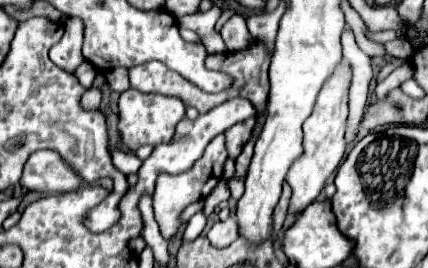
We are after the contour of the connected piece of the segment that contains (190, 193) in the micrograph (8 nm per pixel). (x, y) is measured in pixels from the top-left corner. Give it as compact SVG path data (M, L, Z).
M220 134L220 136L216 136L216 138L208 144L204 156L202 156L188 172L178 174L178 176L162 174L162 176L158 178L158 182L156 182L156 192L154 192L154 196L152 196L152 198L154 198L154 214L156 214L156 222L160 224L160 232L162 232L162 236L164 236L168 242L178 234L178 230L180 230L180 226L182 226L180 214L184 212L184 208L186 208L188 204L196 202L196 200L206 198L206 196L216 188L216 184L218 184L220 178L222 178L224 162L226 162L226 160L228 160L228 154L226 154L226 146L224 146L224 134Z

